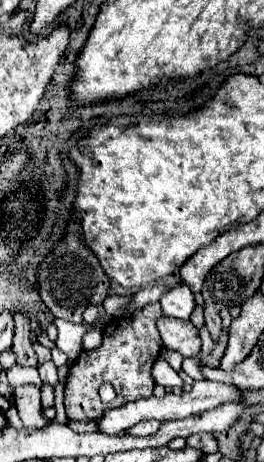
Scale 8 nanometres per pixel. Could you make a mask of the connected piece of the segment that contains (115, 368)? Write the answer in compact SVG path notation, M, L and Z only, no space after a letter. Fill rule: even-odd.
M150 303L140 311L130 313L128 317L110 321L104 331L104 343L94 351L82 351L74 365L70 367L68 383L64 387L64 405L68 419L74 421L96 421L106 411L106 405L100 403L98 387L102 383L110 383L116 389L116 401L120 405L152 397L154 379L152 379L152 365L160 353L162 339L156 329L156 321L162 317L162 307L158 303Z

